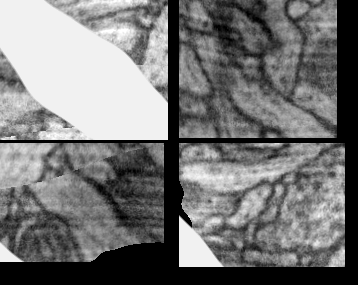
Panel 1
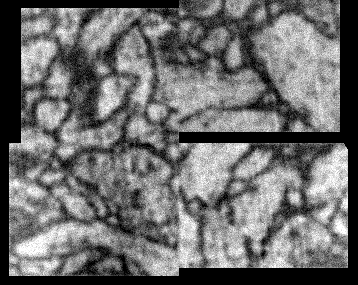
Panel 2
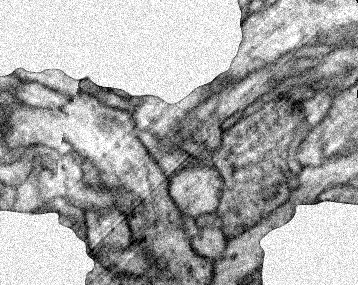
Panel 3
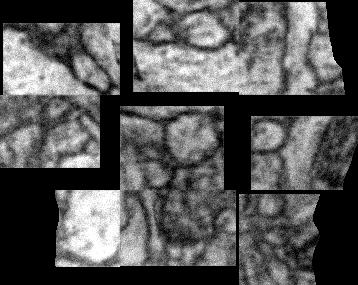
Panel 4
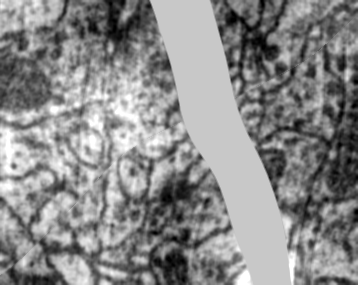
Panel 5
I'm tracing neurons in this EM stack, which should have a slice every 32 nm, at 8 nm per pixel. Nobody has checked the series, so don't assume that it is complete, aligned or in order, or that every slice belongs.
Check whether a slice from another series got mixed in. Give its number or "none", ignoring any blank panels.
5

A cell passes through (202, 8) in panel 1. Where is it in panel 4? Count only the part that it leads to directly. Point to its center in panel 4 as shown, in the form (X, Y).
(268, 136)

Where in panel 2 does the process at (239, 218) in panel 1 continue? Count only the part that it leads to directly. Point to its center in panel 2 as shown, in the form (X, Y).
(77, 206)

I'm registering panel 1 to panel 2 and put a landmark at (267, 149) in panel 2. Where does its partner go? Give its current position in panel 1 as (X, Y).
(114, 183)

